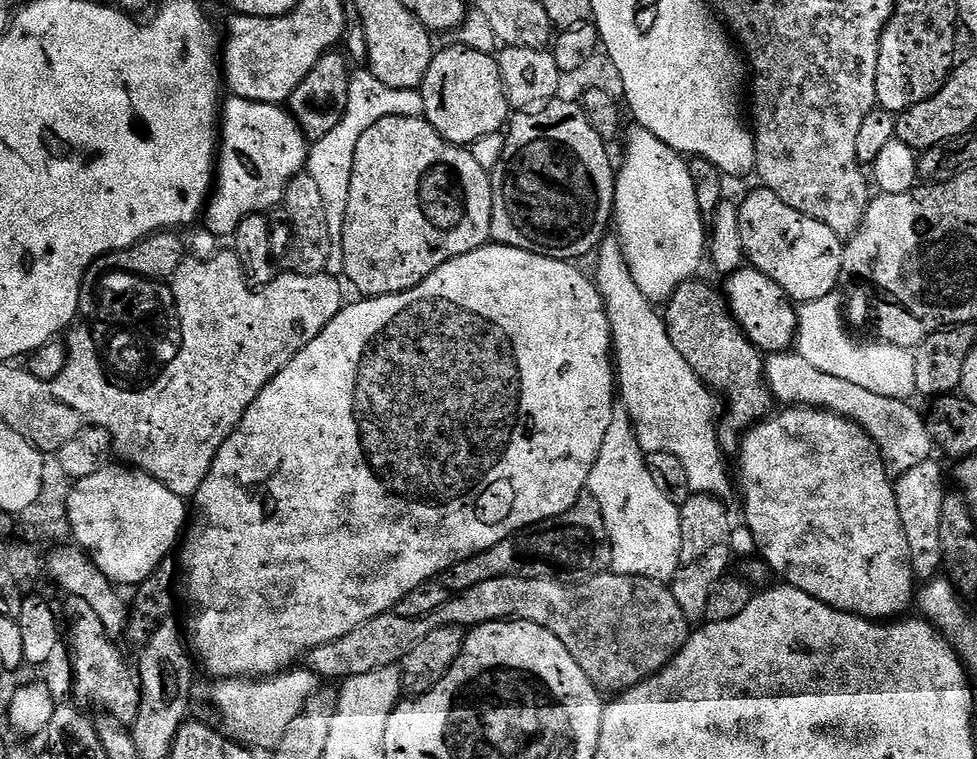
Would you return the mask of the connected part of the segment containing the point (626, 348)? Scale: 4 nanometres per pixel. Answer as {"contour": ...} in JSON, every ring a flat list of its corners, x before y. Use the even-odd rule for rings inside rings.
{"contour":[[615,235,605,236,595,260,596,289,604,300,604,310,612,326,618,396,623,407,628,409,640,448,646,454,674,454,674,458,686,466,686,478,690,478,693,493,731,501,734,480,728,477,728,468,724,465,726,453,720,447,717,397,700,381,698,374,690,370,690,362,674,350,664,317,657,305,642,294,632,267,628,265,623,243]]}

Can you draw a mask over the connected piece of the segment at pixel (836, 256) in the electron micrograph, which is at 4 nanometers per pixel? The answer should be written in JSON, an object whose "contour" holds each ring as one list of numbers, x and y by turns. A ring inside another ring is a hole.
{"contour":[[763,186,757,187,757,192,752,192,744,201,739,201,738,211,740,214,740,229,742,230,742,244,747,263,756,268,762,274,766,274,797,305,810,302,818,302,820,298,826,297,837,291,840,276,845,275,844,250,845,241,830,226,794,210,794,206,786,206,778,194]]}

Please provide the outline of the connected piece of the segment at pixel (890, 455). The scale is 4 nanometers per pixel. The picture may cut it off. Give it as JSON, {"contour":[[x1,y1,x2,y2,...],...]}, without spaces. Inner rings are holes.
{"contour":[[795,351,778,352,767,357,764,375,768,381,768,389,777,401,784,406,803,406,805,408,824,408,839,416,853,420,876,445,880,451,882,462,889,476,898,478,906,474,906,470,914,470,914,466,933,459,934,441,925,417,920,417,907,400,884,398,865,387,854,386,845,379,834,378,825,371,806,362]]}

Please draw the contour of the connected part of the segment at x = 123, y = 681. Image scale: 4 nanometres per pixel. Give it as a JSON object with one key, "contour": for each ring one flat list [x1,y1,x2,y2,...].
{"contour":[[77,596,65,599,63,615,68,615,66,624,66,644,72,647,72,680,76,683,75,699,81,705,97,704,109,712,109,717,115,718,125,726,131,726,136,720,140,709,140,681,135,667,124,661,117,641,106,634,106,626,94,614,94,606,84,602]]}

